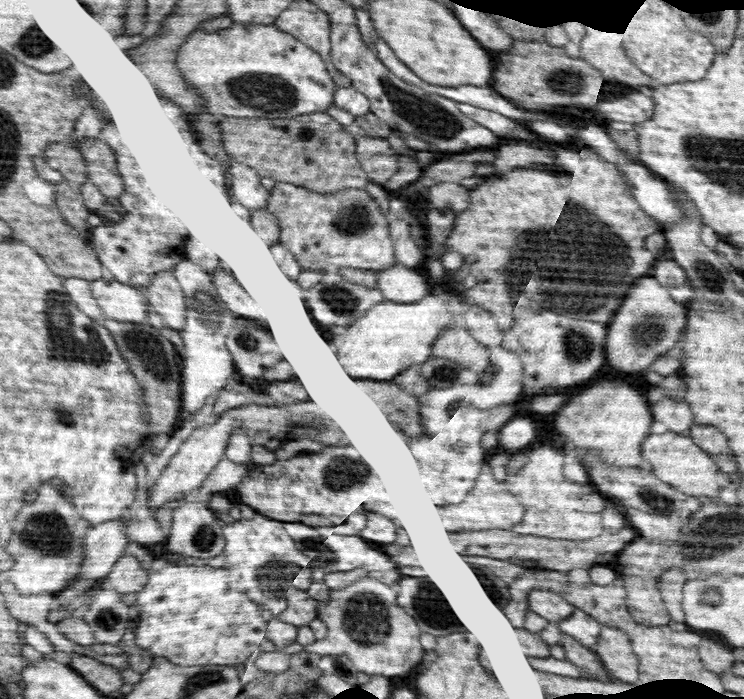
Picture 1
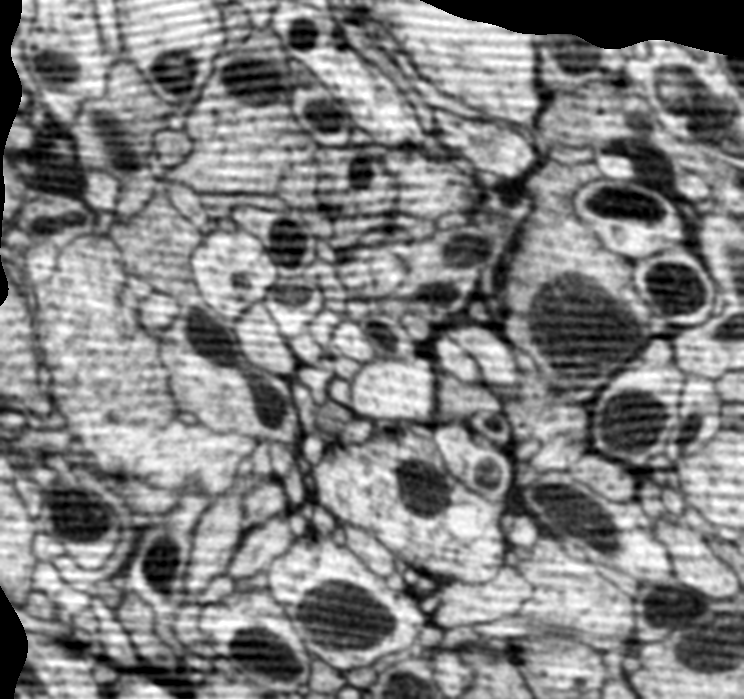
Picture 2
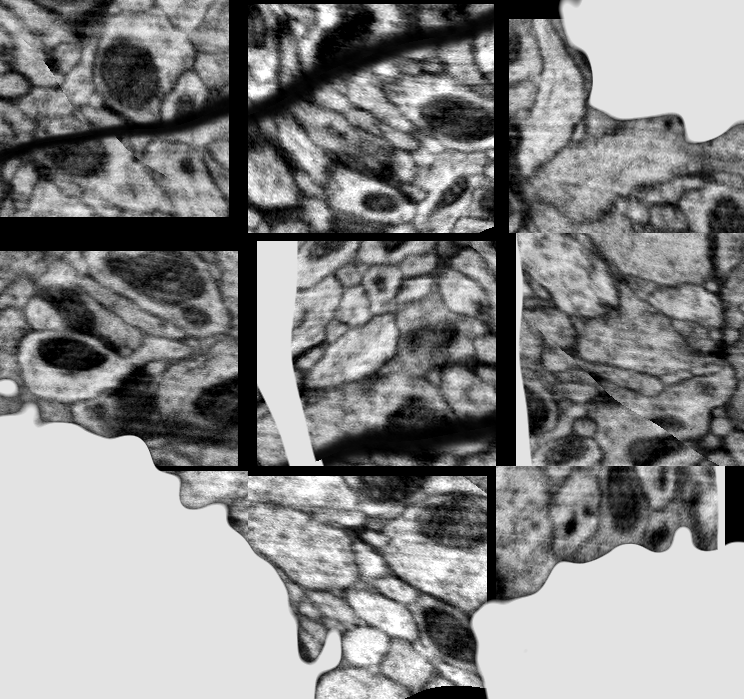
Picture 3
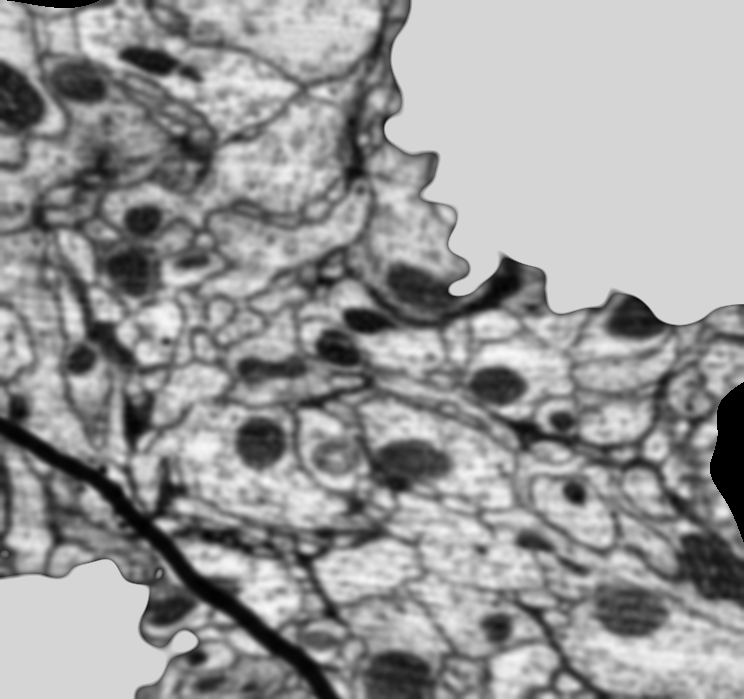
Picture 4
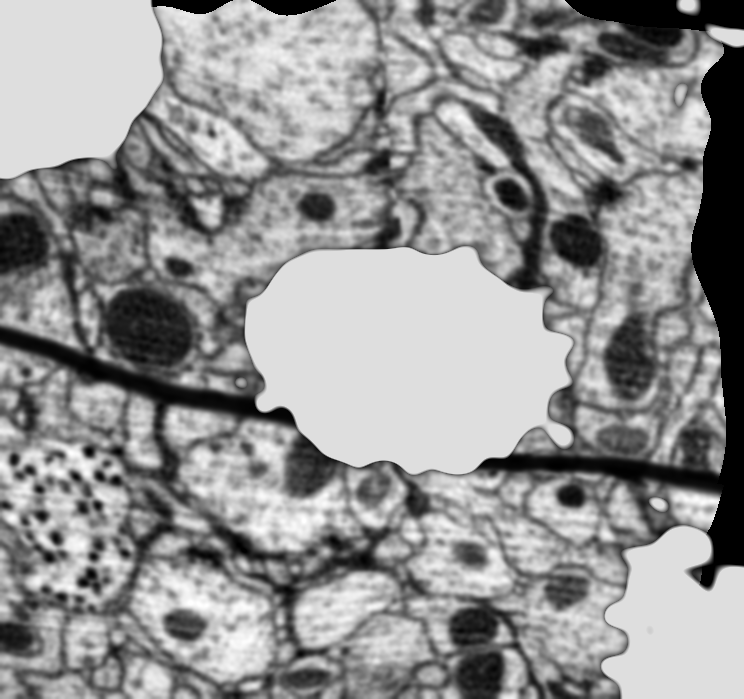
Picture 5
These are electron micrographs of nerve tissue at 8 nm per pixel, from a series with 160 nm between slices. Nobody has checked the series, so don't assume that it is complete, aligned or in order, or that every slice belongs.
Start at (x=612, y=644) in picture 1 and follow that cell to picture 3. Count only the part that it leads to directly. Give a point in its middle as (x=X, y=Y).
(x=405, y=666)

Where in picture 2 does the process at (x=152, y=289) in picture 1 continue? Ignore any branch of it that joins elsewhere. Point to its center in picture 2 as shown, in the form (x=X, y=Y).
(x=266, y=349)

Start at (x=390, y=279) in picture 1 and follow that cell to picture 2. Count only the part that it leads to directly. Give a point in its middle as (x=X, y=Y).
(x=454, y=359)

